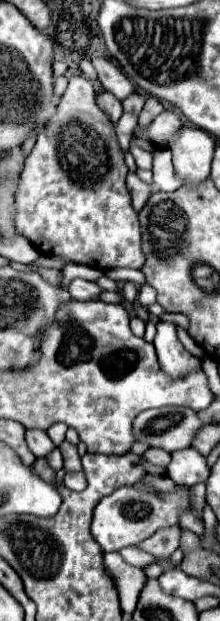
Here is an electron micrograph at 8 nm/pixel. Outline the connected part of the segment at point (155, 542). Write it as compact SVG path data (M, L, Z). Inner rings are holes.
M179 526L169 527L169 529L159 529L153 537L145 539L137 547L151 553L155 557L155 563L167 569L177 569L179 563L171 561L171 553L176 551L180 546L181 528Z

